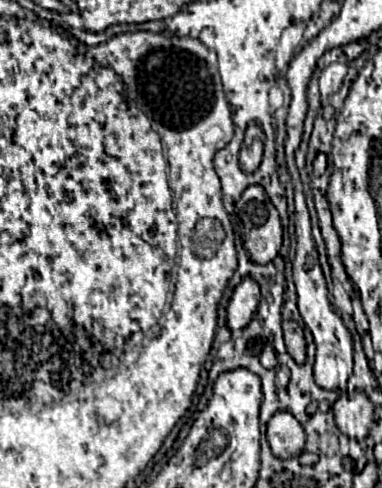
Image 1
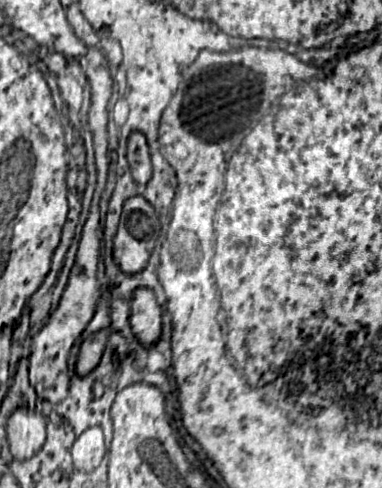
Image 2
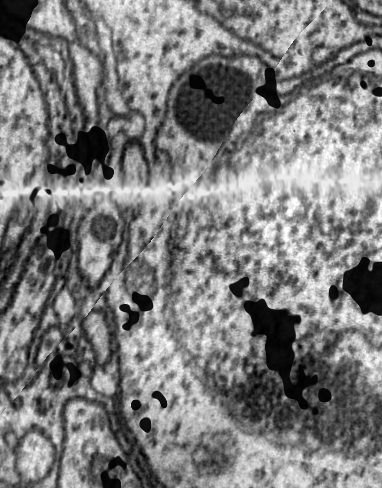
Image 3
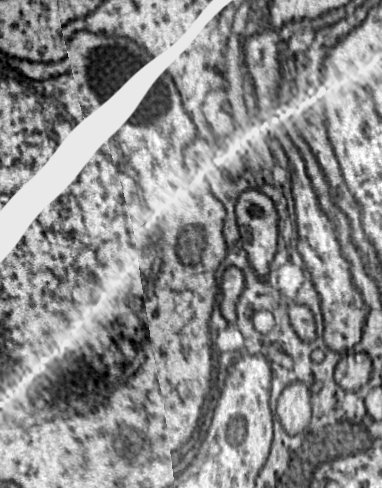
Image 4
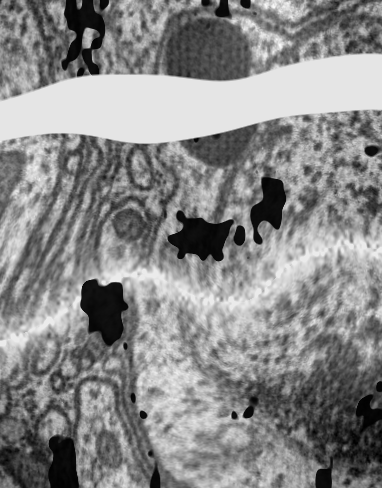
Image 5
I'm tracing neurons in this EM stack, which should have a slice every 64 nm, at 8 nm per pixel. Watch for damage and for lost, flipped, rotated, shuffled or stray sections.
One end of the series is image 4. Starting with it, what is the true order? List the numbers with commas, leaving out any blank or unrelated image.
4, 3, 5, 1, 2

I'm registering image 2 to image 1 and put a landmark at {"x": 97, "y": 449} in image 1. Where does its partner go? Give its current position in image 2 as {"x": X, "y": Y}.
{"x": 280, "y": 471}

